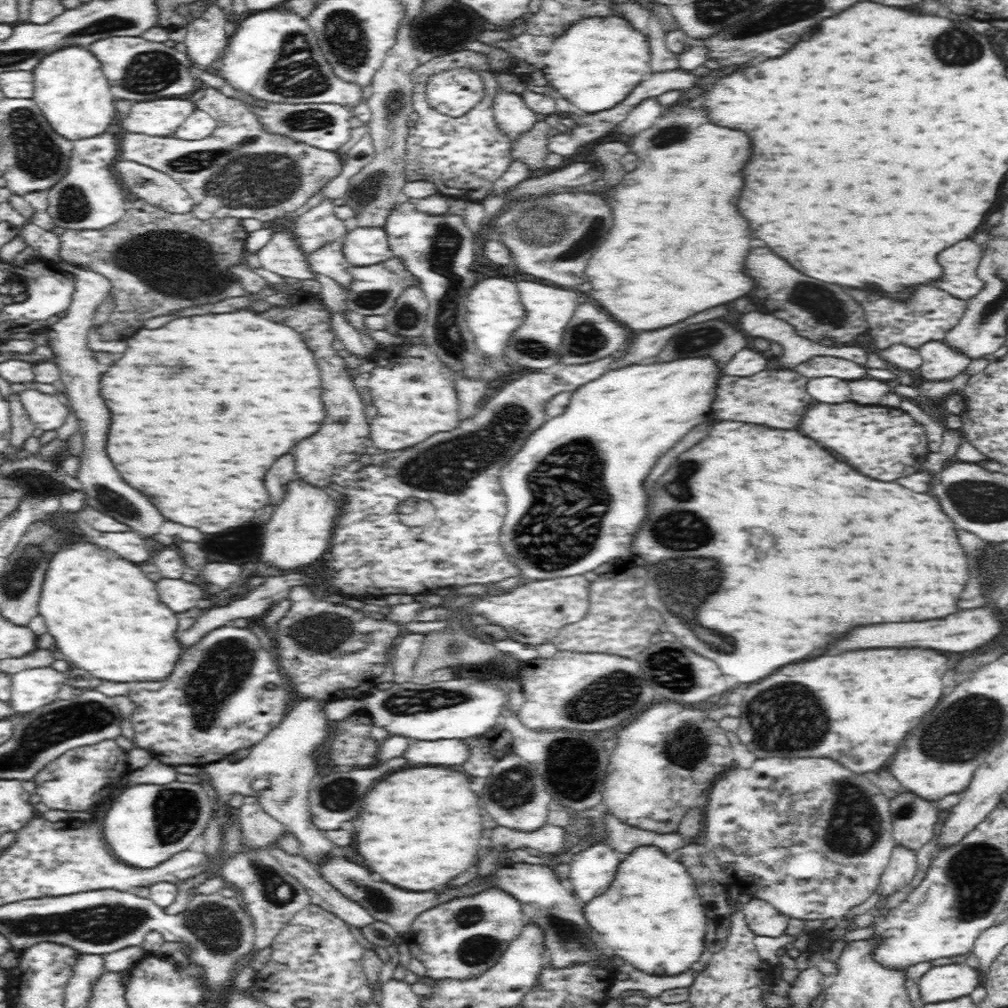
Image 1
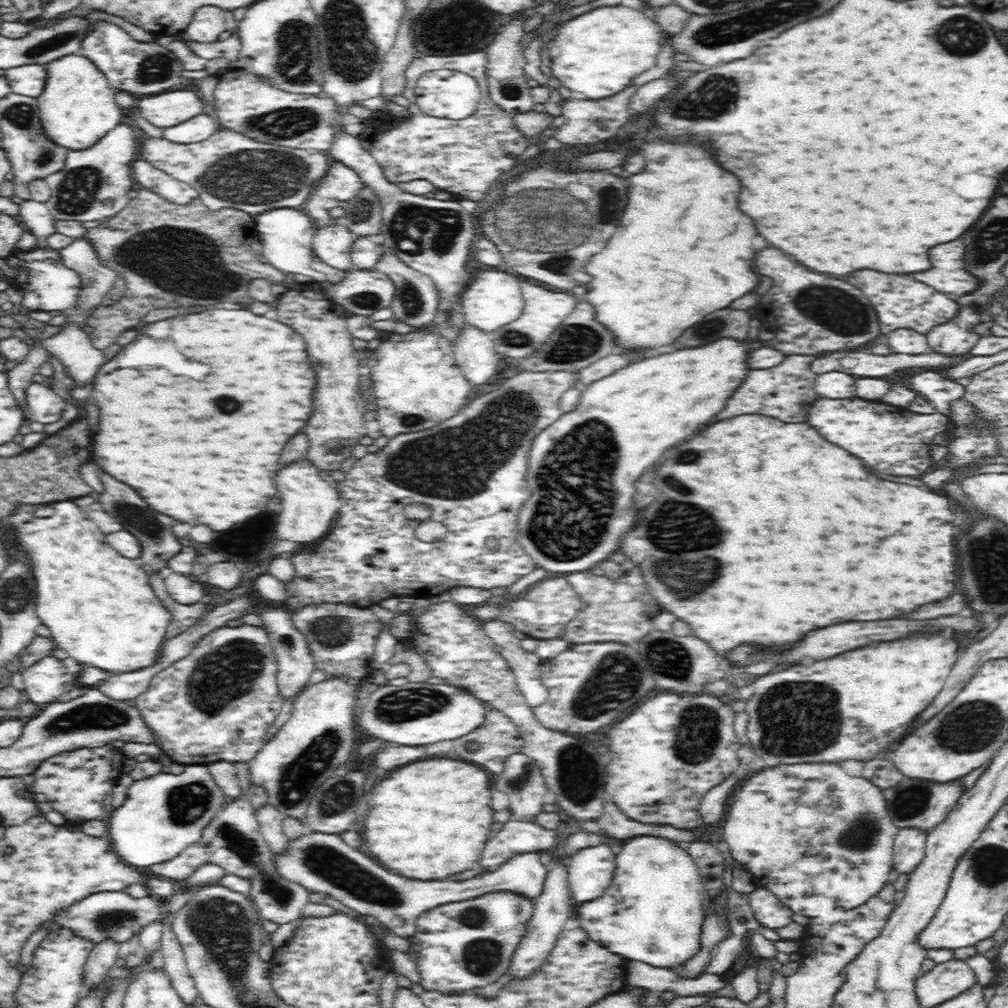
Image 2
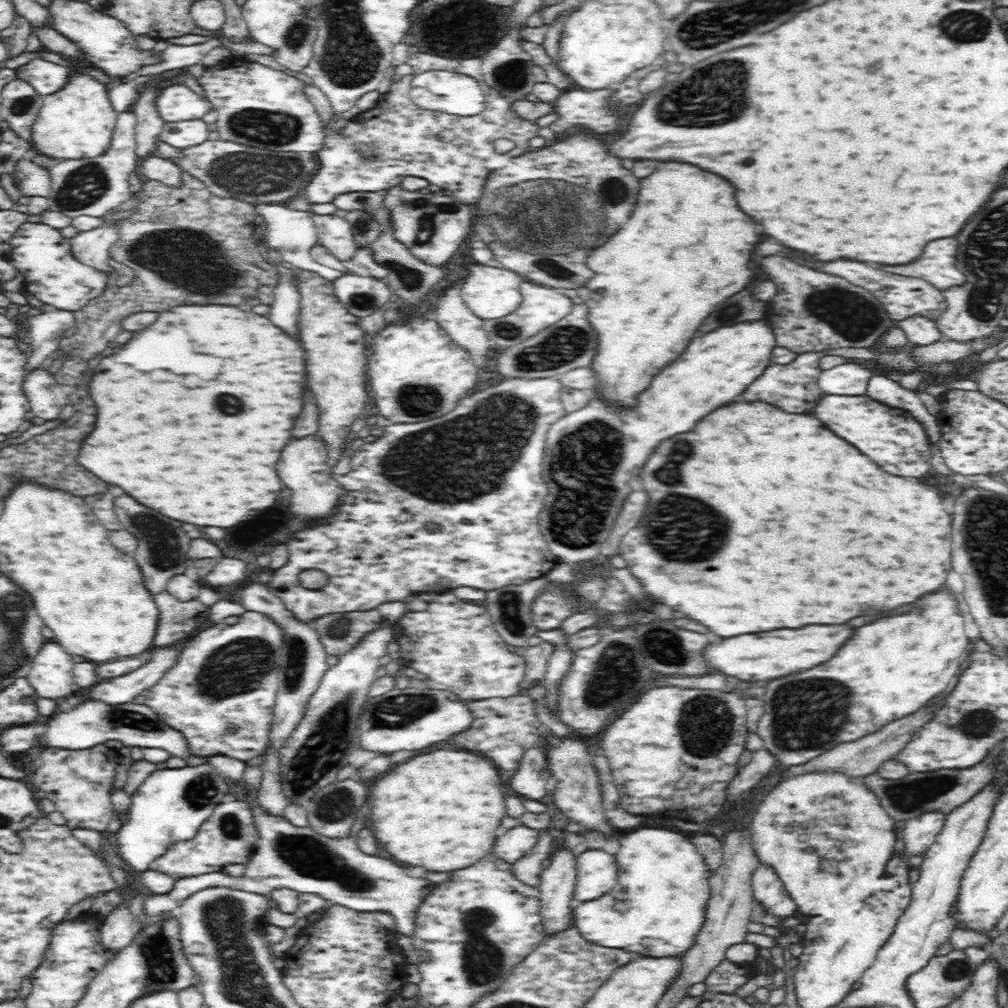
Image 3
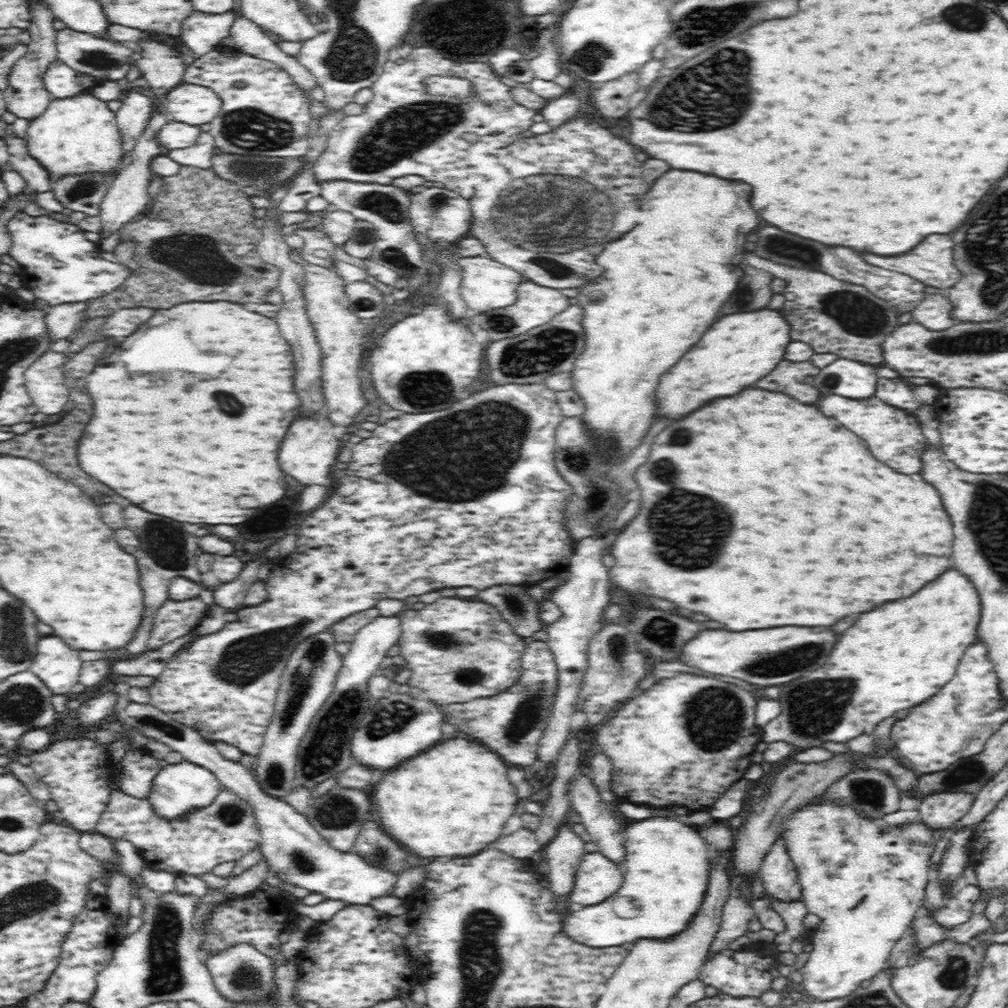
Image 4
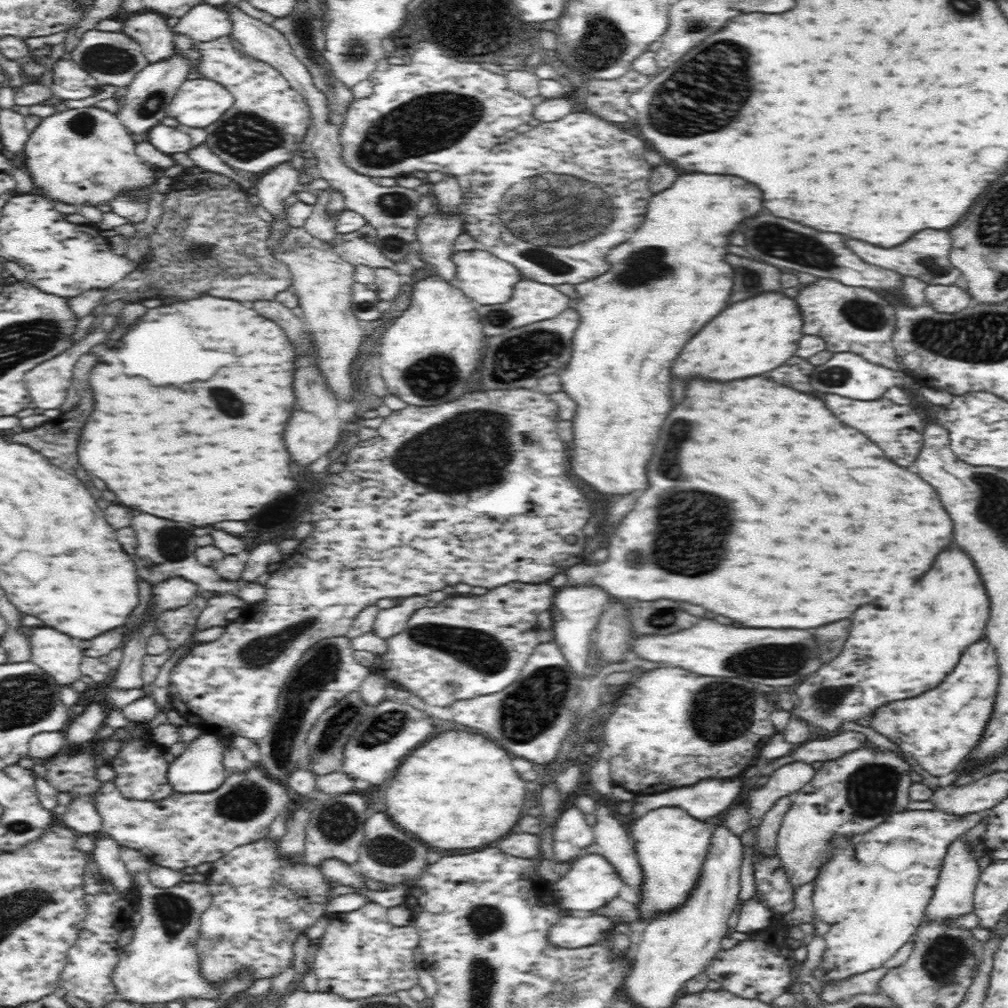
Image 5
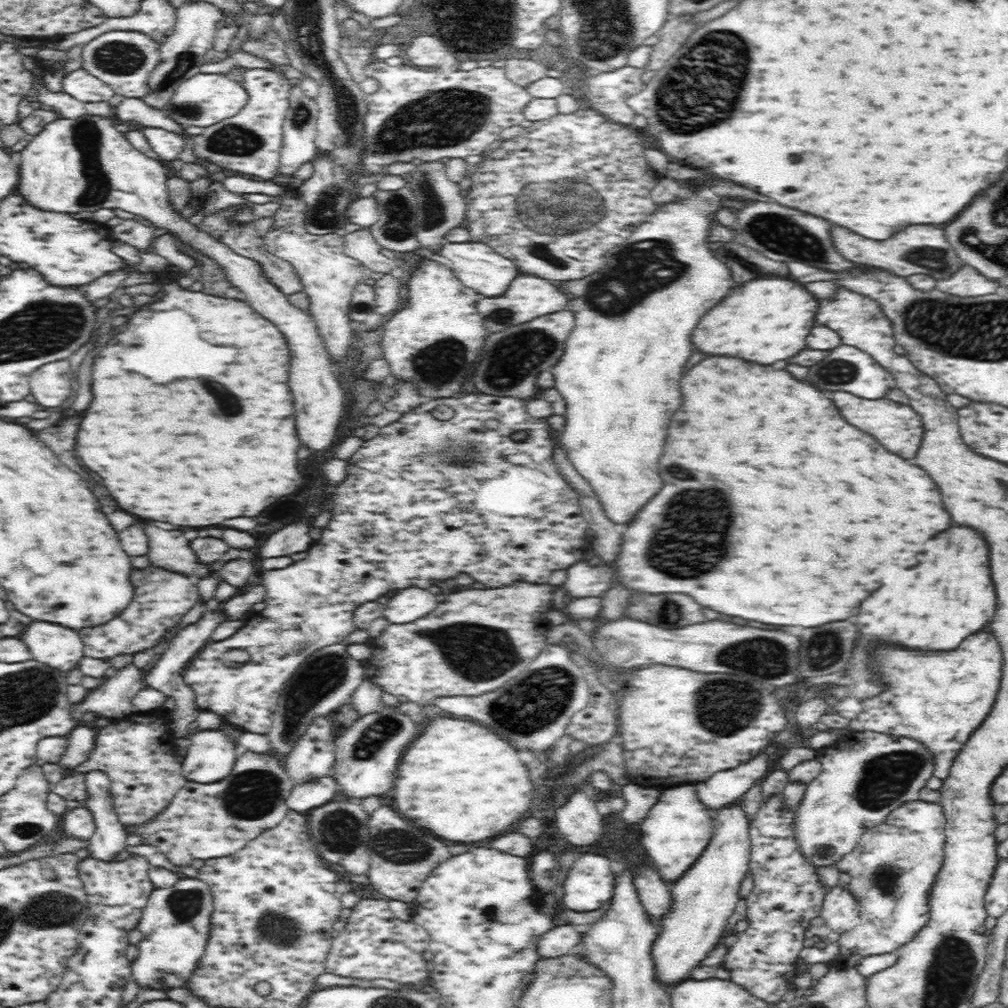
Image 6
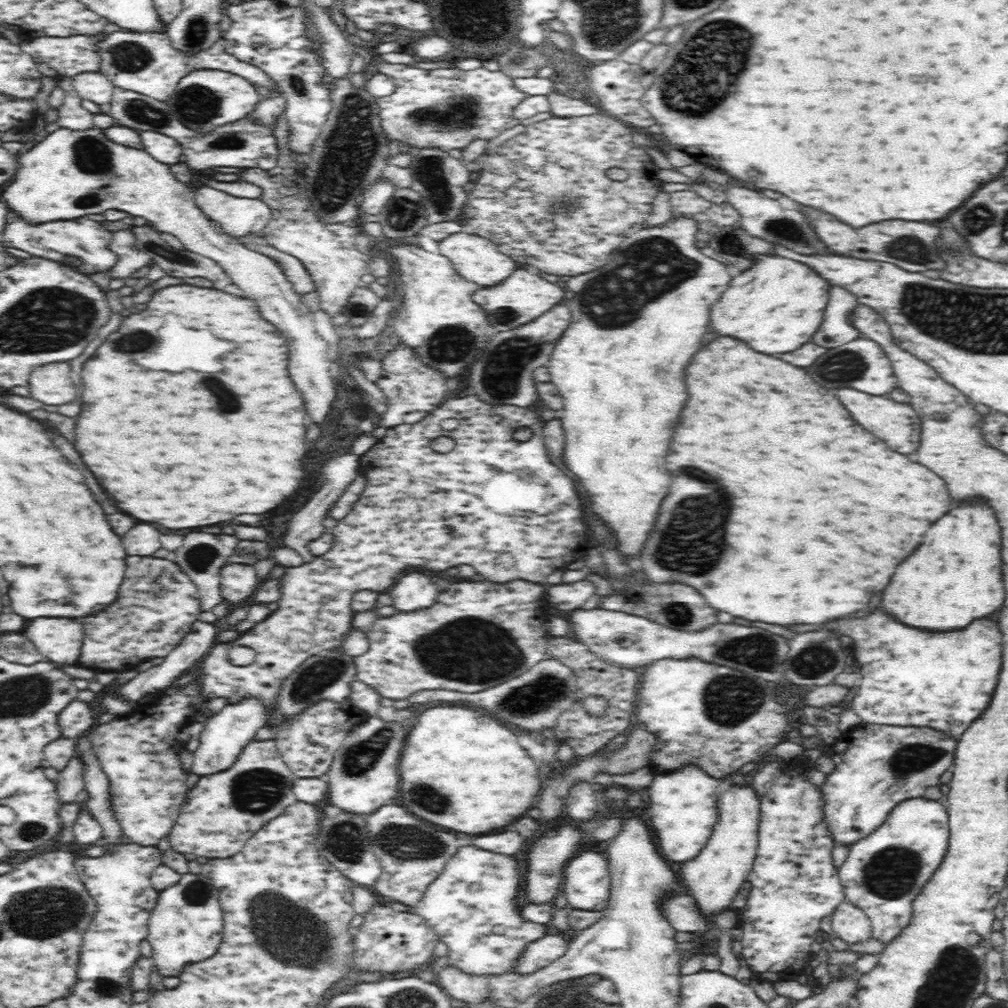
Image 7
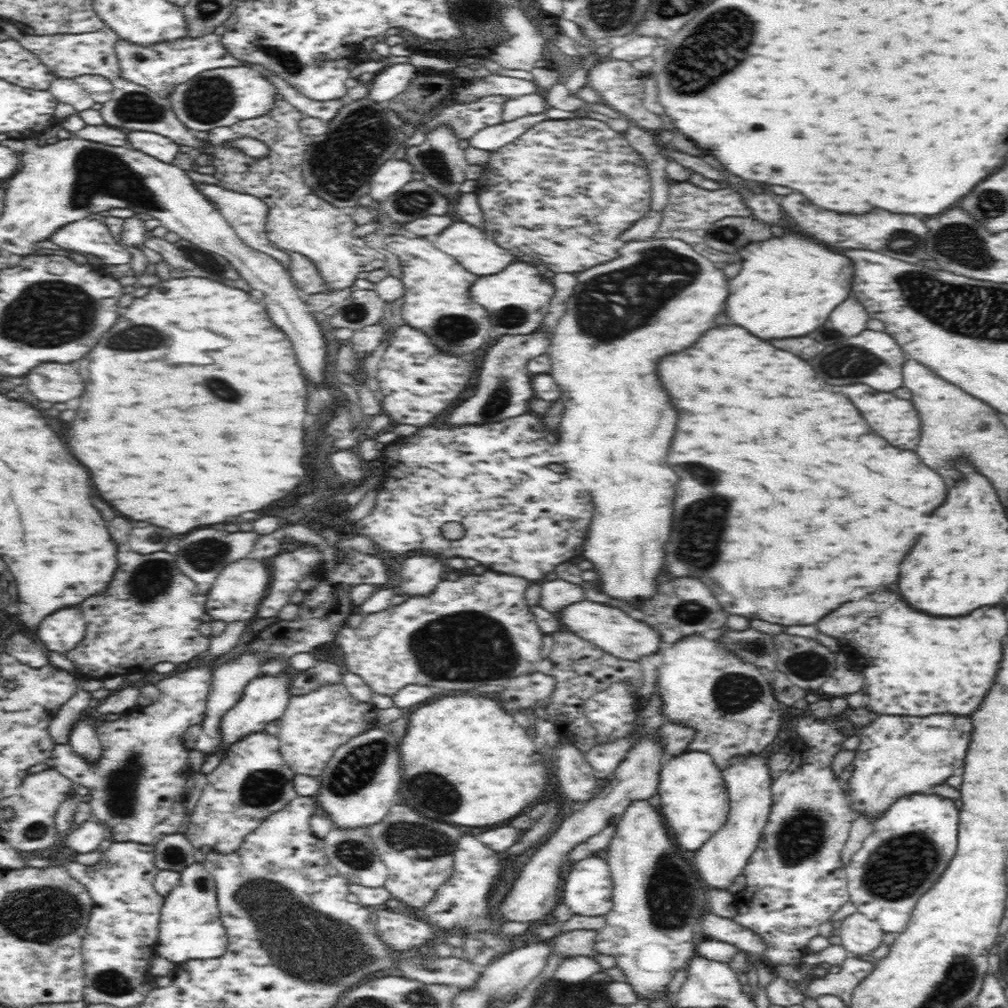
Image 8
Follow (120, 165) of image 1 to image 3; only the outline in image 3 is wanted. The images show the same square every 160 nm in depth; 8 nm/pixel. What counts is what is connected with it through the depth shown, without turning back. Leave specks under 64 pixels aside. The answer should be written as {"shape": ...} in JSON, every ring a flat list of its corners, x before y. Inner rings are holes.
{"shape":[[154,153,142,160,137,167,137,173,145,181,160,183,168,188,182,188,183,176,180,169]]}

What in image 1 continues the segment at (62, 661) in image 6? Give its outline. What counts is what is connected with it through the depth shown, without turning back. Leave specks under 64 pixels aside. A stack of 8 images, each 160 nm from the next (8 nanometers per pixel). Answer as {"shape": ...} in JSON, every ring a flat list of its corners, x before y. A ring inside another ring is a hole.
{"shape":[[51,667,26,669,11,674,11,693,7,702,14,712,13,719,23,716,24,714,32,714,39,708,52,704,58,700,58,692,65,684,65,675,62,672,56,672]]}

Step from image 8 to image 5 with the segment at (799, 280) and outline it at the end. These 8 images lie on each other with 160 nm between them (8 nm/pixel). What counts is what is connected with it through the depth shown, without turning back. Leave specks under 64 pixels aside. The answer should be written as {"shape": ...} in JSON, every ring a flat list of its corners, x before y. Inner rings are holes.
{"shape":[[762,294,752,300,732,304,726,308,700,336,688,342,688,348,672,362,670,374,678,384,690,384,692,380,704,382,734,382,752,376,760,376,782,366,795,356,798,340,802,338,801,316,796,316,796,304,780,294]]}

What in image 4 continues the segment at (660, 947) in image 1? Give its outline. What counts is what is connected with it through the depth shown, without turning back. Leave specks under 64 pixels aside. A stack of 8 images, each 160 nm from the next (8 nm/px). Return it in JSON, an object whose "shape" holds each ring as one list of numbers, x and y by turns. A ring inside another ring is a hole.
{"shape":[[654,818,634,822,624,830,624,848,628,852,624,862,619,866,624,868,624,884,615,892,616,896,630,896,636,898,642,908,660,908,660,910,640,910,636,918,650,922,650,924,634,924,634,920,622,920,620,924,590,924,590,916,602,918,616,918,614,908,600,908,596,906,583,906,582,910,568,912,564,916,562,929,568,936,589,947,608,948,620,947,624,944,634,944,638,940,664,940,678,936,690,926,694,916,700,912,704,902,708,882,712,870,712,856,710,846,698,834,695,826,686,826,676,820]]}

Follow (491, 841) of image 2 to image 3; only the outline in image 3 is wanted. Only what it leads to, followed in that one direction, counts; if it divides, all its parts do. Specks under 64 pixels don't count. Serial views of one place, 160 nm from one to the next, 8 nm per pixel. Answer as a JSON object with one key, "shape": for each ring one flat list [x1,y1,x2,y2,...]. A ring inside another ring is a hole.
{"shape":[[516,826,510,828,506,834,502,834,496,842,492,852,496,858,506,864,514,864,522,858,535,844,538,844,541,831,528,828,528,826]]}

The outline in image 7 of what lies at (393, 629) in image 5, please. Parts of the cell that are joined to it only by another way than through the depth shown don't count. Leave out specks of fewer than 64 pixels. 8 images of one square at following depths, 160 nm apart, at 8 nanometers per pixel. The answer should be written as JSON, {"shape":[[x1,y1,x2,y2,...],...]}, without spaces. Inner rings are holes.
{"shape":[[421,572,403,575,388,591,398,612,418,612,436,604,438,592,432,584,432,578]]}

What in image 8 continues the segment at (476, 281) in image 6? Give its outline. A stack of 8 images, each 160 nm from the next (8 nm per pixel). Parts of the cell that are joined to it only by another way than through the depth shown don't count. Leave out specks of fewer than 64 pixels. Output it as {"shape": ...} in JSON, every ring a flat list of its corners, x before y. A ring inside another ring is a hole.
{"shape":[[457,218,454,224,450,228,446,228,442,234,429,236,427,239,432,242,434,248,453,256,464,270,478,277,500,274,500,272,514,262,512,253,506,252,496,245,496,242,492,240,491,236,488,236,488,233,482,232,480,228,462,222]]}

